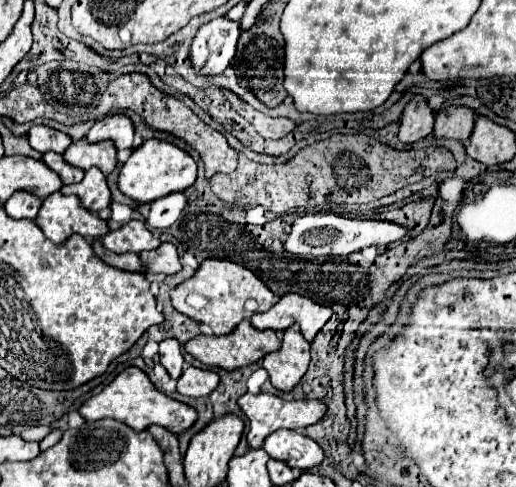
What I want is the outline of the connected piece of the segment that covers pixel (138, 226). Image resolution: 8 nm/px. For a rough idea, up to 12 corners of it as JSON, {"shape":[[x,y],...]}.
{"shape":[[143,221],[107,233],[113,253],[141,253],[161,245]]}

